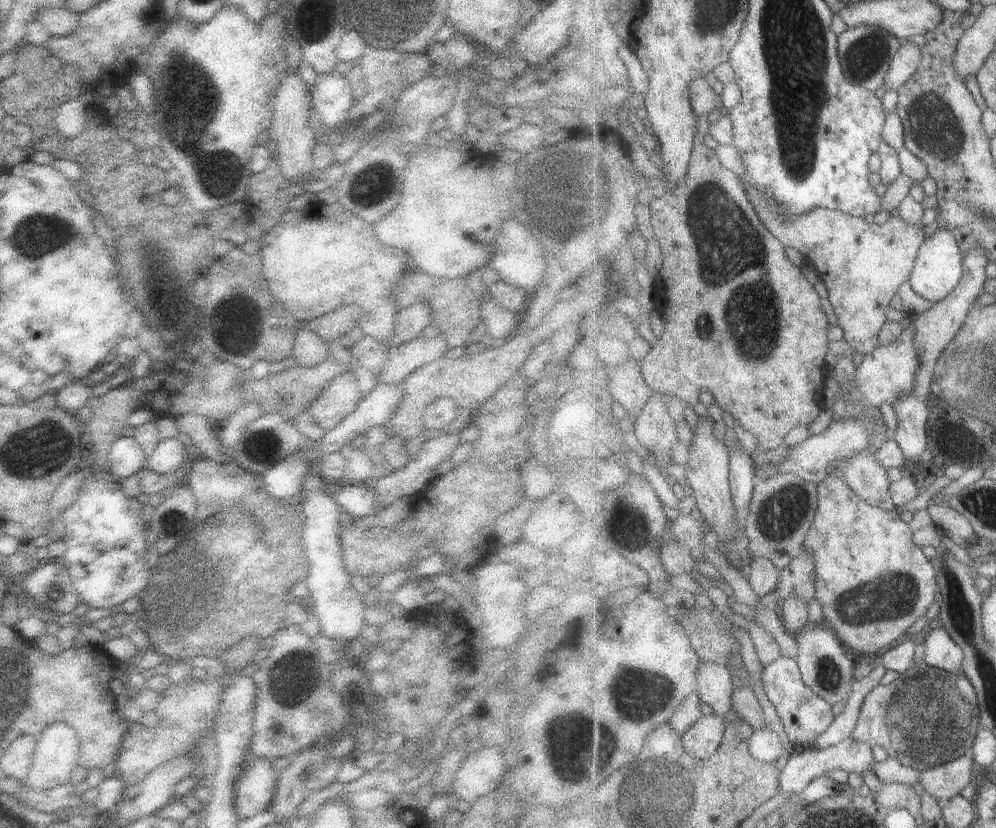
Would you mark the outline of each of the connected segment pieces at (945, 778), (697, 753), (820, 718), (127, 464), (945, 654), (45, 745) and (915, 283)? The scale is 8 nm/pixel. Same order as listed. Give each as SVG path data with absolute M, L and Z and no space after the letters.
M972 749L965 756L940 767L924 771L920 782L942 804L948 804L974 780L975 753Z
M716 713L704 715L686 734L686 750L696 758L710 758L721 748L727 730L727 722Z
M779 657L766 667L761 678L765 692L777 709L790 741L801 748L808 748L808 746L814 748L816 740L836 721L839 711L836 706L822 696L818 696L816 692L807 689L797 658Z
M119 437L112 446L109 466L112 474L123 479L138 474L146 466L147 460L140 444L133 437Z
M944 626L932 630L923 645L926 647L927 664L946 671L965 672L964 650L954 641Z
M63 721L54 722L42 732L42 736L38 740L33 766L25 782L32 789L45 791L66 785L72 782L71 778L79 766L79 759L79 739L74 728Z
M939 226L935 234L930 236L922 247L919 262L910 281L914 290L920 296L934 303L940 303L959 287L964 276L964 263L965 256L962 254L962 250L960 250L960 244L958 244L954 232Z

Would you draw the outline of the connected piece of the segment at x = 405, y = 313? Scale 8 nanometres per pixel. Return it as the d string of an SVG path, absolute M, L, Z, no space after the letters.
M420 302L416 306L410 306L406 310L402 310L398 314L398 320L396 320L396 344L402 344L402 342L408 342L416 336L420 336L424 332L424 328L430 324L432 320L432 314L430 314L430 306L426 302Z

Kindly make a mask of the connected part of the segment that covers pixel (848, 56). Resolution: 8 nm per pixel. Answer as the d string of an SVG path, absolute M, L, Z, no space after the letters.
M852 26L839 36L840 60L843 61L844 72L852 84L858 84L868 90L876 92L886 85L886 75L902 48L902 38L892 36L890 32L874 26Z

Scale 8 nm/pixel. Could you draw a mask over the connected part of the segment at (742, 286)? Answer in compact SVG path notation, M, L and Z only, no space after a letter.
M698 130L698 136L696 136L696 144L695 144L695 154L692 157L691 162L691 170L688 173L688 176L680 182L680 186L678 188L672 188L672 190L664 190L664 194L661 195L659 198L654 198L652 202L650 202L650 208L652 212L652 218L651 218L651 224L654 226L655 235L657 240L659 241L659 244L661 245L662 252L665 256L663 267L661 268L661 271L659 272L662 276L662 280L664 284L666 284L666 302L664 302L664 318L666 318L666 328L665 331L661 334L660 342L657 342L656 348L648 354L648 358L644 360L644 368L652 374L652 386L656 388L656 390L662 390L662 392L666 392L666 394L676 394L676 396L680 396L682 400L685 400L687 403L691 404L692 406L696 404L700 400L700 394L704 392L704 390L709 390L714 394L714 397L716 399L716 404L724 410L724 412L728 412L728 414L731 414L733 417L736 418L736 421L748 432L750 432L754 437L756 437L760 443L758 444L758 450L756 452L768 452L768 450L774 450L774 448L780 448L780 446L785 445L786 436L794 430L794 428L800 428L800 426L806 426L808 427L808 424L812 424L822 412L827 407L826 401L827 396L829 394L830 388L827 387L826 383L828 380L828 362L827 362L827 356L828 353L832 351L830 349L830 339L828 339L828 331L830 330L830 327L832 326L830 324L830 318L828 318L828 314L824 311L824 308L822 308L822 296L818 294L816 291L816 288L814 285L812 285L812 282L806 278L806 274L802 272L802 268L800 268L800 265L797 266L788 258L788 247L767 227L767 224L764 224L764 221L762 218L760 218L759 212L756 210L755 204L752 202L751 197L748 194L747 188L740 176L736 174L733 170L730 170L730 168L726 168L724 166L724 163L722 160L720 160L720 157L716 154L716 151L710 149L708 146L706 146L705 138L704 136L700 136L700 130Z

